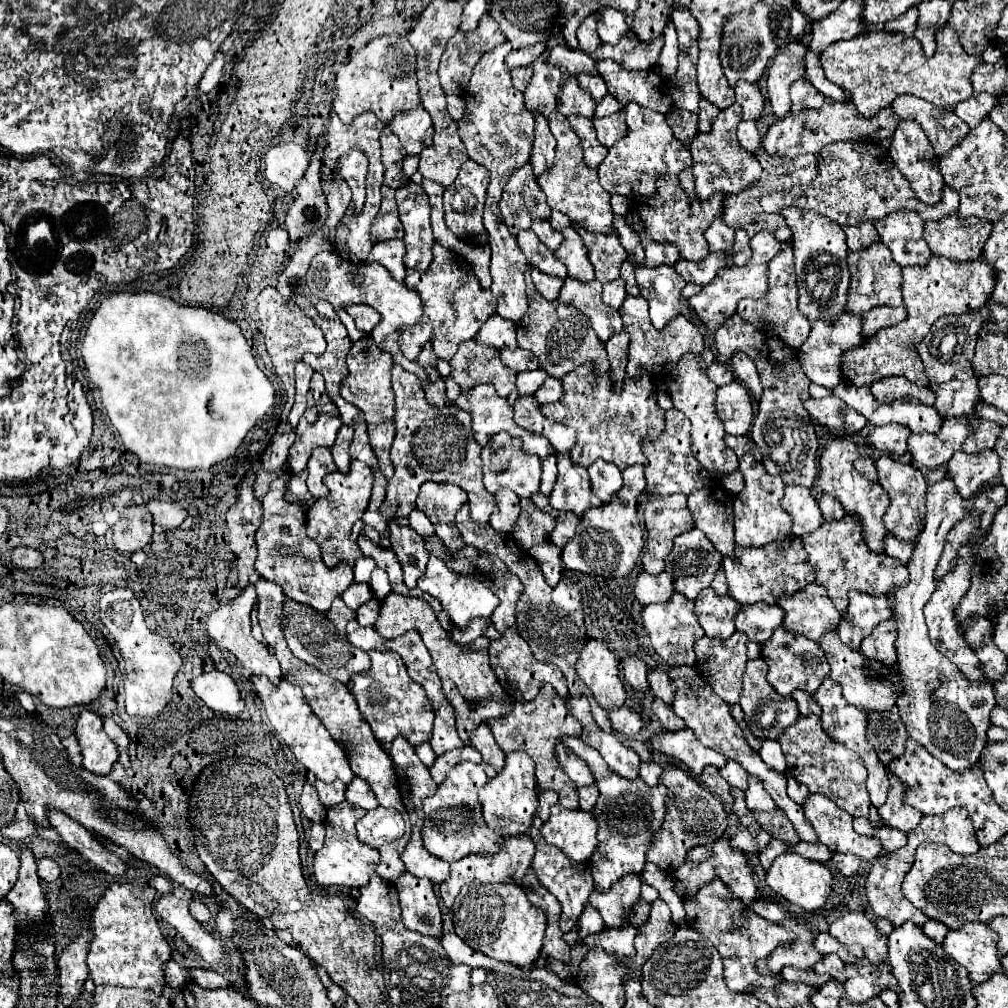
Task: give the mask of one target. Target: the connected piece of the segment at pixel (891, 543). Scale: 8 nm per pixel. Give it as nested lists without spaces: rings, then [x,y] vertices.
[[[887,533],[885,535],[885,551],[891,555],[891,557],[897,557],[899,561],[909,561],[911,559],[911,553],[915,549],[915,541],[909,545],[907,541],[899,541],[895,535]]]

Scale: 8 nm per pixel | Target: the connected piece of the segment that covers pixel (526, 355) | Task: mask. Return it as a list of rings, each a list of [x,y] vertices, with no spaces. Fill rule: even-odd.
[[[503,349],[503,351],[501,351],[501,361],[503,361],[507,367],[515,369],[517,373],[519,373],[519,371],[539,369],[539,359],[537,359],[531,351],[527,351],[527,349],[515,349],[515,351]]]

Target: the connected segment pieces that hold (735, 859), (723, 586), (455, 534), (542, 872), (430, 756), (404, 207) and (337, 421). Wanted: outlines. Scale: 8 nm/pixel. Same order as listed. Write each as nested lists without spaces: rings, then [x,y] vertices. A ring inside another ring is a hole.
[[[721,837],[719,841],[711,843],[711,845],[703,845],[699,849],[691,849],[691,861],[687,861],[683,867],[679,867],[673,875],[675,879],[675,889],[681,893],[683,899],[695,895],[703,883],[711,881],[713,877],[721,877],[721,881],[735,893],[735,897],[739,897],[743,903],[751,903],[757,899],[757,887],[755,887],[755,881],[753,881],[753,867],[749,865],[749,859],[743,851],[737,851],[737,849],[731,849],[729,841],[725,837]]]
[[[719,569],[717,573],[715,573],[715,579],[711,581],[711,587],[715,589],[715,593],[719,593],[719,595],[727,595],[727,579],[725,579],[725,571],[723,569]]]
[[[427,481],[421,485],[421,493],[417,497],[417,509],[431,519],[437,537],[445,543],[445,547],[453,551],[465,547],[461,533],[455,527],[455,515],[465,503],[467,493],[451,483]]]
[[[535,817],[533,825],[531,825],[531,829],[529,829],[529,835],[531,835],[531,839],[533,839],[535,847],[537,847],[531,867],[535,869],[539,881],[543,881],[543,885],[547,885],[547,889],[549,889],[549,891],[557,897],[557,901],[561,903],[563,911],[561,911],[561,921],[559,921],[559,925],[561,925],[561,931],[563,931],[563,933],[569,933],[569,931],[577,925],[577,921],[579,921],[579,917],[581,917],[581,911],[583,911],[583,905],[585,905],[585,901],[589,899],[589,895],[591,895],[591,891],[593,891],[591,867],[589,867],[587,863],[579,863],[579,861],[569,859],[561,849],[553,847],[553,845],[549,845],[549,843],[545,843],[545,841],[541,843],[541,825],[543,825],[543,821],[541,821],[539,817]]]
[[[423,743],[423,745],[419,745],[419,747],[415,747],[417,749],[417,755],[419,755],[419,759],[427,765],[427,767],[431,767],[433,763],[435,763],[435,759],[437,759],[437,755],[433,753],[433,749],[431,749],[431,745],[429,743]]]
[[[407,183],[395,193],[399,205],[399,217],[405,227],[405,265],[409,269],[425,271],[431,263],[431,221],[429,221],[429,199],[421,185]]]
[[[319,415],[315,423],[307,423],[303,417],[295,427],[297,439],[289,449],[289,465],[293,473],[299,473],[307,467],[307,461],[315,447],[333,447],[341,425],[343,421],[337,415]]]

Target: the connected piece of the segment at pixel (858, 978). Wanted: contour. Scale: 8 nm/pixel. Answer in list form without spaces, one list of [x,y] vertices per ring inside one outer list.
[[[859,961],[847,965],[847,983],[845,983],[847,1001],[867,1003],[873,997],[879,997],[883,989],[891,989],[895,993],[901,991],[887,963],[873,965],[869,961]]]

